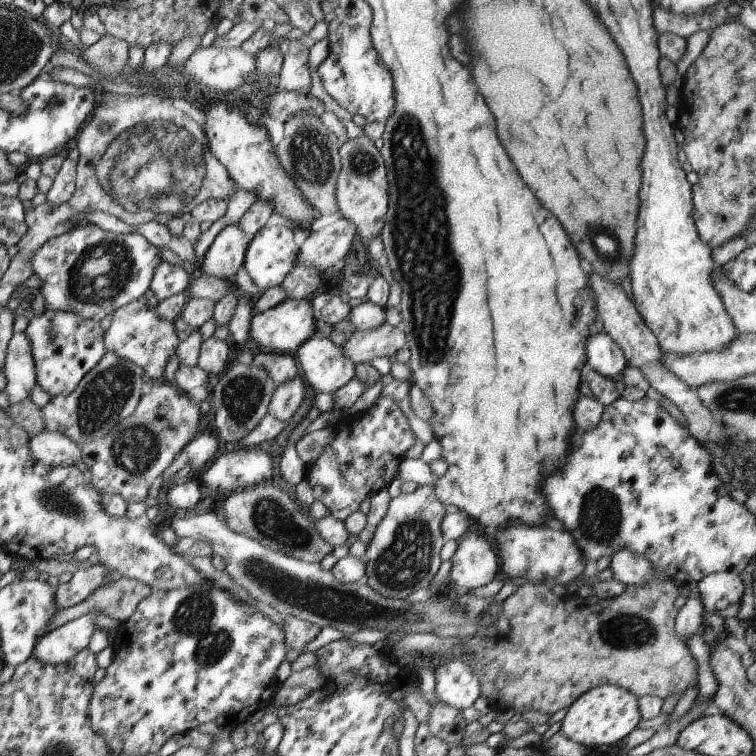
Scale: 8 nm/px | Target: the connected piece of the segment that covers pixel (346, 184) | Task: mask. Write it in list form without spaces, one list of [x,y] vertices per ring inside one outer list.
[[[361,135],[348,140],[338,148],[340,157],[339,173],[334,189],[336,206],[357,234],[367,242],[380,235],[388,206],[387,180],[385,166],[379,150],[367,137]]]

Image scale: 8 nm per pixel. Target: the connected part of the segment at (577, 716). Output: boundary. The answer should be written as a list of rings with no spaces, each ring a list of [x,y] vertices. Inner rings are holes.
[[[605,684],[581,694],[568,708],[561,720],[559,733],[565,738],[587,748],[607,747],[628,736],[640,721],[637,698],[616,685]]]

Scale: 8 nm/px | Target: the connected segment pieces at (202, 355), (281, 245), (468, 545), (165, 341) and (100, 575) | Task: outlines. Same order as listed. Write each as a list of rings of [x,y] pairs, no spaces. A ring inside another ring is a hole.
[[[215,336],[207,338],[200,345],[196,366],[214,380],[230,364],[229,358],[230,341],[219,340]]]
[[[263,226],[248,243],[244,255],[243,267],[251,282],[263,292],[272,287],[279,287],[285,276],[294,268],[298,246],[293,242],[291,227],[285,226]]]
[[[468,530],[457,542],[457,549],[450,559],[450,584],[469,591],[491,582],[497,572],[499,559],[484,536]]]
[[[147,290],[137,301],[115,310],[111,314],[111,325],[104,332],[103,341],[106,352],[137,364],[143,370],[145,379],[159,382],[162,380],[167,359],[174,354],[179,341],[172,322],[161,319],[154,310],[155,306],[157,300]]]
[[[96,560],[93,562],[93,566],[77,570],[72,574],[71,579],[66,584],[54,585],[53,601],[57,609],[77,605],[99,586],[116,579]]]

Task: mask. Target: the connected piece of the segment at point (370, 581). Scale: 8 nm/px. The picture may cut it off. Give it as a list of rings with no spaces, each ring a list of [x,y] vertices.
[[[417,486],[411,494],[400,493],[391,498],[386,514],[376,526],[362,557],[366,584],[380,596],[389,599],[405,599],[411,593],[429,586],[439,569],[440,551],[445,544],[440,534],[440,523],[444,515],[445,508],[434,496],[433,487]]]

